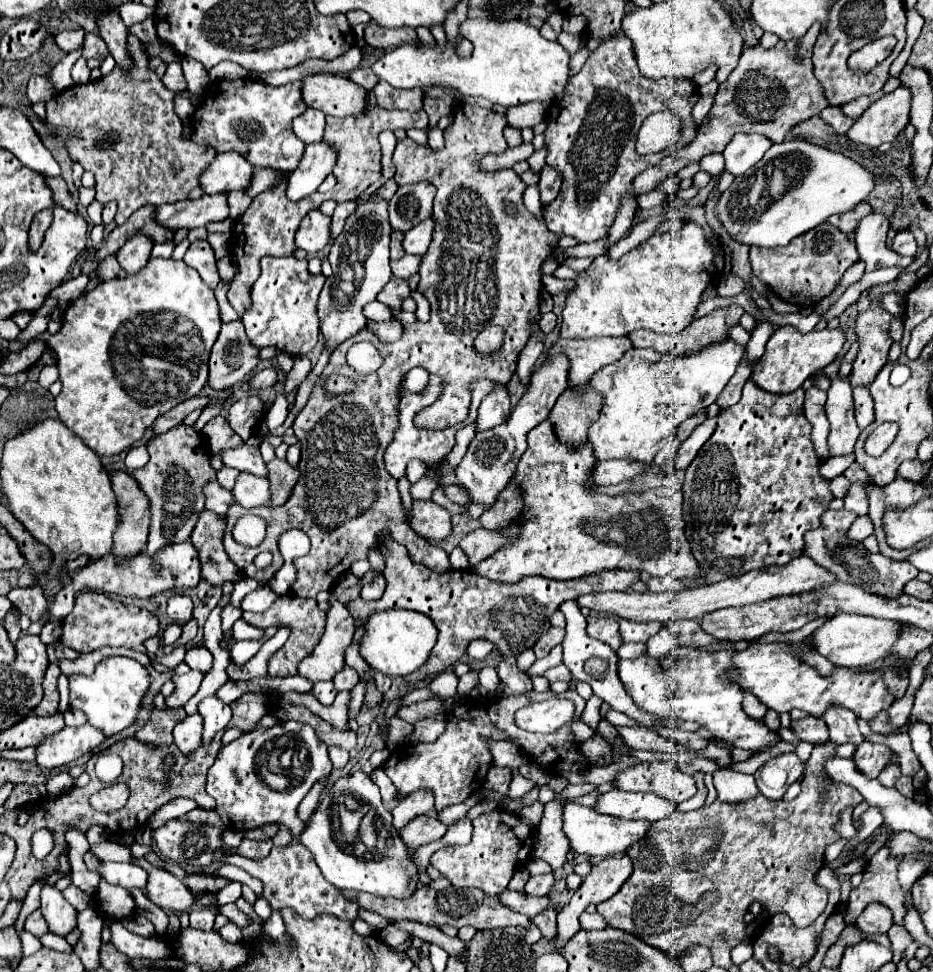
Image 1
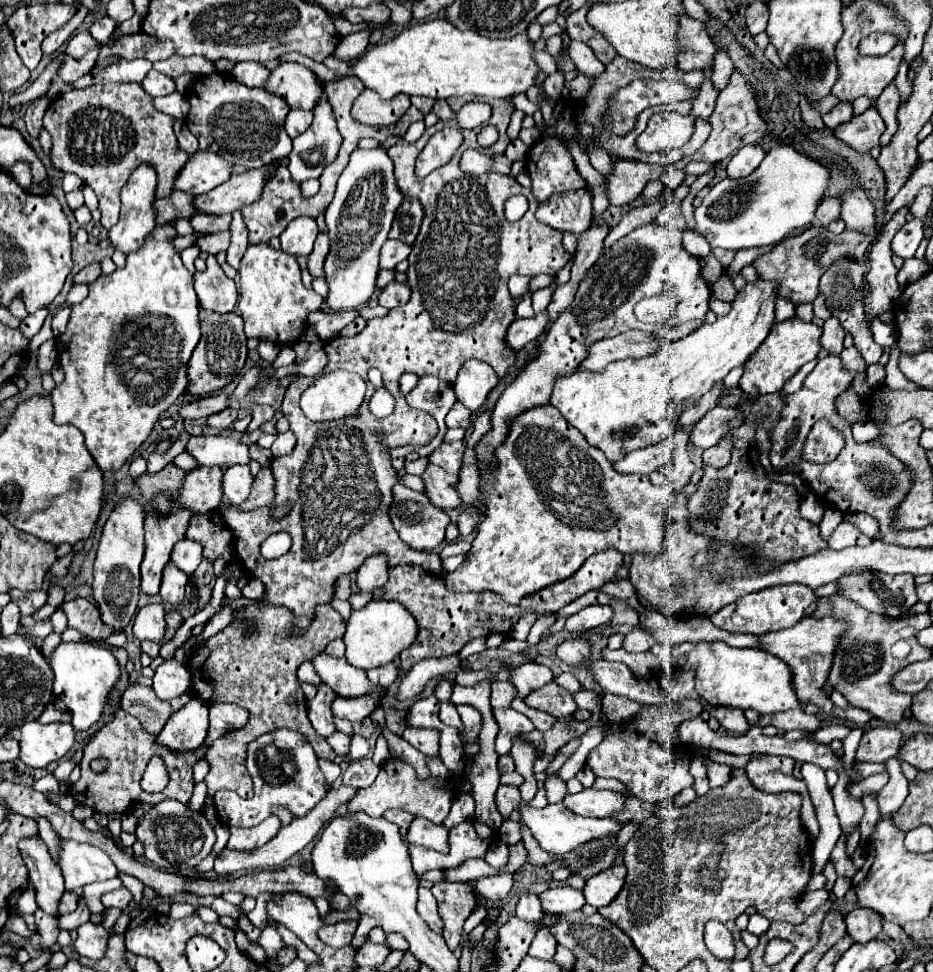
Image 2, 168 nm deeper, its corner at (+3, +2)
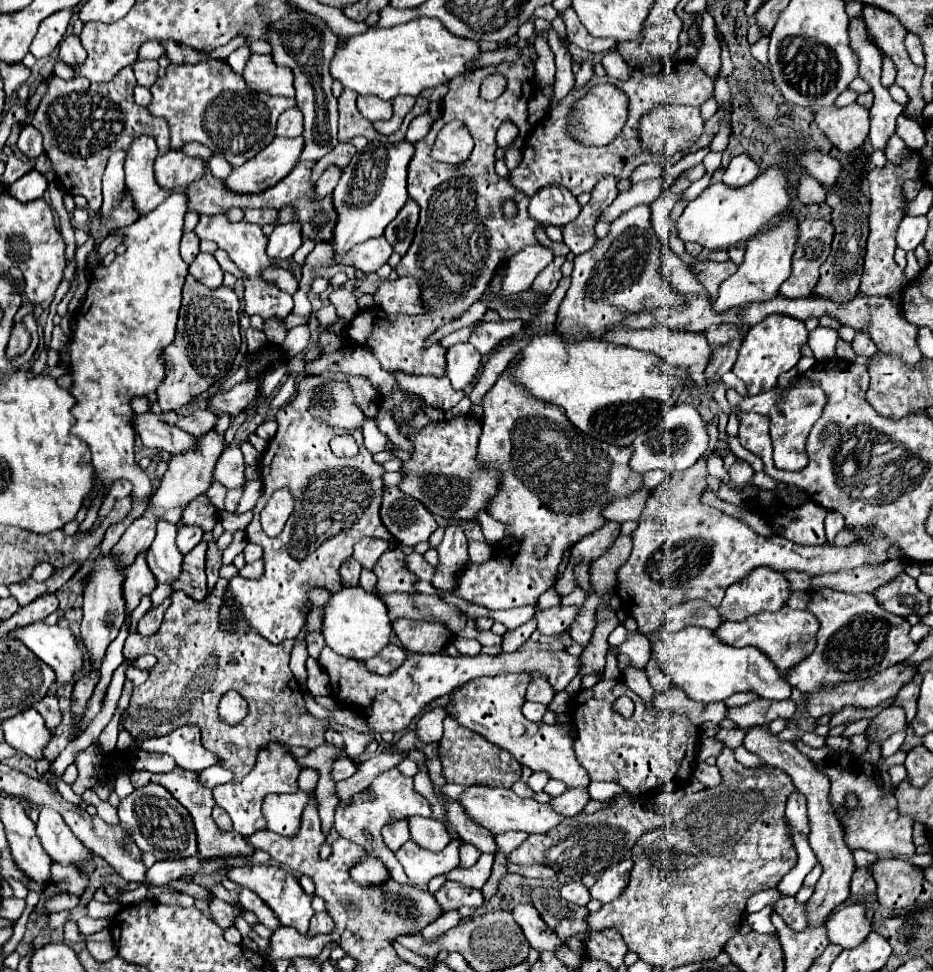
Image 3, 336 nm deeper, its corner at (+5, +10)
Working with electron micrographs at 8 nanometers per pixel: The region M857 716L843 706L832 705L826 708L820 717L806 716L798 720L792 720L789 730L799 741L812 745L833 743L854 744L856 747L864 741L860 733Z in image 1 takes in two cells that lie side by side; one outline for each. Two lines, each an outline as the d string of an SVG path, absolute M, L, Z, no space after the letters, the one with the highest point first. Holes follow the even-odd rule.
M832 705L832 707L826 708L825 713L819 718L822 718L827 724L829 743L841 745L851 742L857 747L865 739L856 722L857 716L843 706Z
M809 715L806 718L792 720L791 723L789 730L797 740L812 745L829 743L829 730L822 718Z

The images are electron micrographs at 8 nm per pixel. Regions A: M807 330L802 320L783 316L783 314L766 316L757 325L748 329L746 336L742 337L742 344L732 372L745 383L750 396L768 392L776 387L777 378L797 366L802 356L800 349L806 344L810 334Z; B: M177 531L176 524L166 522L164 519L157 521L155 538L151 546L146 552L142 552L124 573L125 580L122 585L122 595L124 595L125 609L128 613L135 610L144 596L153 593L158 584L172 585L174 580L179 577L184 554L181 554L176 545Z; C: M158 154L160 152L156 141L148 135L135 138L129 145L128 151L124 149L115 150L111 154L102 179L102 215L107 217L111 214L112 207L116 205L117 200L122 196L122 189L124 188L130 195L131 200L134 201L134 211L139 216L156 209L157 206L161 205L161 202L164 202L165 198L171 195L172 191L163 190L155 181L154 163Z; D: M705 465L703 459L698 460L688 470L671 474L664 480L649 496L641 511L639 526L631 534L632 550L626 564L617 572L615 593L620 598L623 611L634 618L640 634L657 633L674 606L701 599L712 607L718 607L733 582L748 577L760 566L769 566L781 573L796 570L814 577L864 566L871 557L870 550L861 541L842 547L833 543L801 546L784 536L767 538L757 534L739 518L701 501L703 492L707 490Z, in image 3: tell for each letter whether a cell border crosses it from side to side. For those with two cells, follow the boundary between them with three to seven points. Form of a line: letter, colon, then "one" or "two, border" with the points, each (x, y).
A: one
B: two, border (146, 552), (146, 566), (158, 583)
C: two, border (127, 151), (123, 160), (123, 185), (125, 187)
D: one

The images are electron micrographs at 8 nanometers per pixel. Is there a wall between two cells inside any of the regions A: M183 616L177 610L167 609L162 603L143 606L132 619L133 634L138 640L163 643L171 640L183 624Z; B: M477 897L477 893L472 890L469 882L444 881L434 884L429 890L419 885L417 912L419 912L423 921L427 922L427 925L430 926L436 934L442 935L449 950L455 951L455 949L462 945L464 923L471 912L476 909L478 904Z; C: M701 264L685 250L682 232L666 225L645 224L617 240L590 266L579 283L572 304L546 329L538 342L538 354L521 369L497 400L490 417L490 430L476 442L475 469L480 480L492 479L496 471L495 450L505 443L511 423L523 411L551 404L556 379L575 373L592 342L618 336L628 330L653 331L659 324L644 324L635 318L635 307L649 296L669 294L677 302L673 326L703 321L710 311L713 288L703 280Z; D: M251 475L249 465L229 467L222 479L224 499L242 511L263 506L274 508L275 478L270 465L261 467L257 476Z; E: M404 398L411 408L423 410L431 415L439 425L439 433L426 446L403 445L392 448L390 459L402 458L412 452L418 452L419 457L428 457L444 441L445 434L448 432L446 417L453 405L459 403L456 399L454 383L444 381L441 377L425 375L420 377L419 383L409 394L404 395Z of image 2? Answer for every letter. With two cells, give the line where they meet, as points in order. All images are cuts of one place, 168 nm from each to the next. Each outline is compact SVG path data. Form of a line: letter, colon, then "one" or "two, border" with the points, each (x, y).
A: two, border (167, 609), (164, 614), (164, 641)
B: two, border (431, 889), (430, 891), (437, 902), (437, 910), (443, 923), (442, 934)
C: one
D: two, border (254, 477), (247, 497), (237, 506)
E: one

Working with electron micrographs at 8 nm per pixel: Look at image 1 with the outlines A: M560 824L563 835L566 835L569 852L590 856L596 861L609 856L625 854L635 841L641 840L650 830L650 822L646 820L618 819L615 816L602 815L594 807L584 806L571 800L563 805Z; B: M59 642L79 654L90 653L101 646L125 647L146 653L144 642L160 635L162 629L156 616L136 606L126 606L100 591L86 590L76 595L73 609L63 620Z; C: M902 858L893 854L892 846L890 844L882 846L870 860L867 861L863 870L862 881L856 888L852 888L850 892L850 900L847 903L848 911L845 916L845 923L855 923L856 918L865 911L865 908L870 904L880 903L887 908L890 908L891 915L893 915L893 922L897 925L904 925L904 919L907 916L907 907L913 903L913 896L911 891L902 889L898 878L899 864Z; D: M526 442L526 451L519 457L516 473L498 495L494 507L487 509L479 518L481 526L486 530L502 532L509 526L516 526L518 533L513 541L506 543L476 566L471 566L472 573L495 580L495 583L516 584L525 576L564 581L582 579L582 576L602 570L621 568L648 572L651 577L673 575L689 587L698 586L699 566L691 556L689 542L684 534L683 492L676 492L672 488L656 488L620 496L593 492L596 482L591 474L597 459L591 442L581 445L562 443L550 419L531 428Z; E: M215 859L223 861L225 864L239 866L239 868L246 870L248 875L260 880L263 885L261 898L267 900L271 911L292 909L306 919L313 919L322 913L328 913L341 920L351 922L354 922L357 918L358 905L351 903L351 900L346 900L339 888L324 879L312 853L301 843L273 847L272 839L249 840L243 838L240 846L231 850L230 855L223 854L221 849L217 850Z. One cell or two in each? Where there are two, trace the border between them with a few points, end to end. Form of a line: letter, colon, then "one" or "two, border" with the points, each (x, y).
A: one
B: one
C: one
D: one
E: two, border (273, 847), (264, 857), (259, 858), (250, 858), (231, 852)

